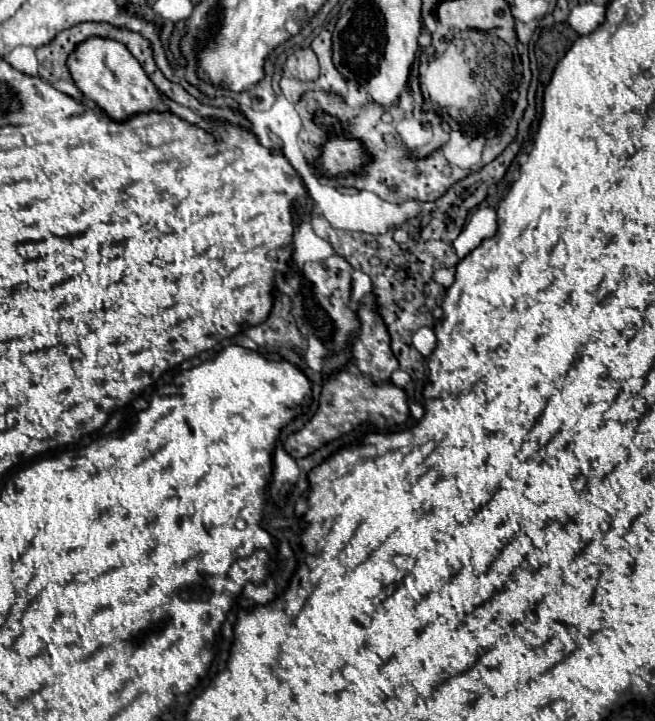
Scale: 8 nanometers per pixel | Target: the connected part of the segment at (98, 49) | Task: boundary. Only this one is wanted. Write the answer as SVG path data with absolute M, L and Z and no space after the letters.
M93 37L85 43L81 43L69 57L67 61L69 71L81 89L81 93L91 99L109 119L121 123L125 119L131 119L137 113L169 113L169 103L159 95L157 87L151 83L151 79L145 75L143 67L129 55L127 47L111 41L111 39L101 39Z

